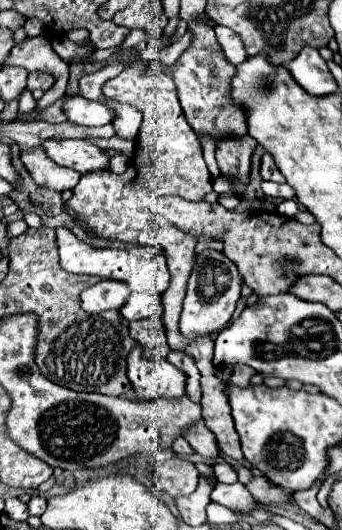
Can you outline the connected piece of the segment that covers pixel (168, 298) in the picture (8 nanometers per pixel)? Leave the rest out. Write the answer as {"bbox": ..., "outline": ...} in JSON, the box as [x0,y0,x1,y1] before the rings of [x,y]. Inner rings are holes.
{"bbox":[65,60,243,460],"outline":[[[133,60],[119,76],[103,84],[105,98],[131,104],[143,114],[143,122],[137,134],[137,154],[129,160],[127,170],[123,174],[115,174],[111,170],[95,170],[95,172],[83,174],[77,186],[73,188],[71,200],[67,200],[65,206],[69,206],[81,218],[81,222],[85,222],[85,226],[89,226],[89,230],[99,234],[101,238],[111,238],[111,240],[131,242],[131,244],[155,244],[165,250],[167,266],[171,272],[171,284],[163,294],[163,322],[165,322],[169,346],[173,350],[185,350],[195,358],[195,364],[201,372],[203,418],[209,430],[215,434],[221,452],[225,456],[241,460],[243,452],[241,452],[239,434],[235,432],[233,418],[229,414],[229,402],[225,398],[223,384],[215,376],[213,338],[201,336],[197,340],[191,340],[183,336],[179,330],[181,304],[187,292],[187,278],[191,274],[191,266],[195,258],[197,236],[183,232],[181,228],[177,228],[175,224],[171,224],[169,220],[165,220],[155,212],[159,200],[165,196],[195,200],[195,202],[203,200],[205,194],[213,190],[211,174],[203,160],[199,138],[183,116],[175,82],[171,80],[171,76],[159,74],[159,72],[149,76],[147,70],[149,66],[145,62]],[[153,194],[159,194],[160,197],[149,198]]]}

